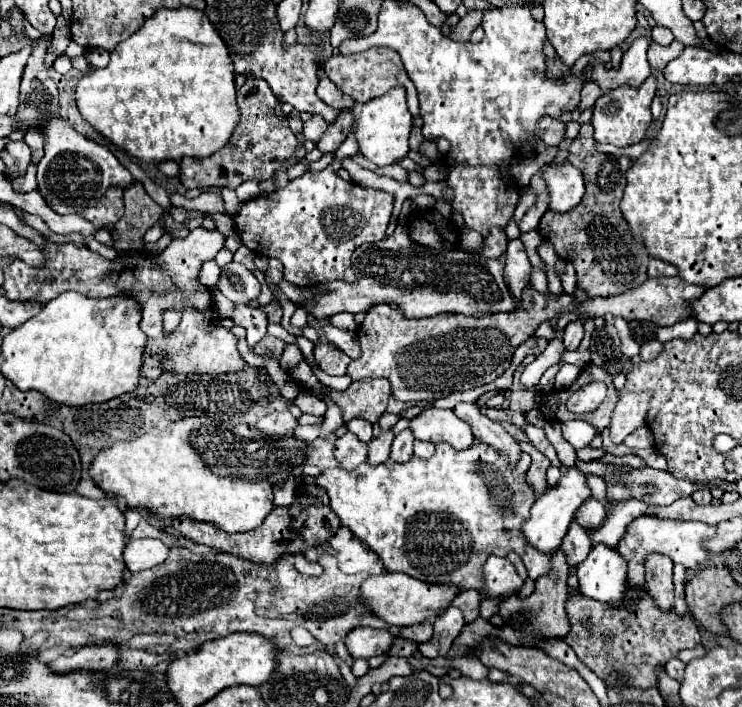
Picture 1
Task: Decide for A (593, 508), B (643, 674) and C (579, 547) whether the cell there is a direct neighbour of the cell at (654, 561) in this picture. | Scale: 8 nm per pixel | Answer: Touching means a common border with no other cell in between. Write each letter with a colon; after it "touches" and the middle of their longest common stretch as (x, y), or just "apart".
A: apart
B: touches (655, 602)
C: apart

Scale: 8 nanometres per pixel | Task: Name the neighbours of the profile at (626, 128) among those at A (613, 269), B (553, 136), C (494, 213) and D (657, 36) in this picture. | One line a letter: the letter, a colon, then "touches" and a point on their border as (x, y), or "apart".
A: touches (593, 131)
B: apart
C: touches (629, 84)
D: apart

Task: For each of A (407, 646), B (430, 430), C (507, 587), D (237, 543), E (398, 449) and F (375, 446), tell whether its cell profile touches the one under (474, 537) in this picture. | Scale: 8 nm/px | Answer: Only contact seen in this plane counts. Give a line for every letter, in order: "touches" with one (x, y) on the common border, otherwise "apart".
A: apart
B: touches (454, 447)
C: touches (481, 569)
D: touches (329, 502)
E: touches (400, 462)
F: touches (377, 463)

